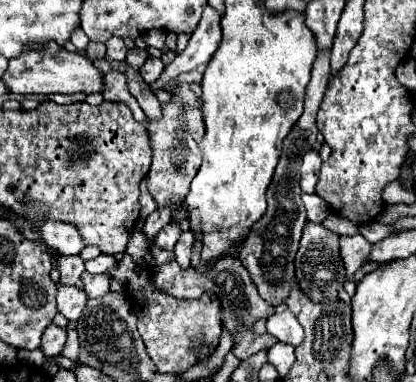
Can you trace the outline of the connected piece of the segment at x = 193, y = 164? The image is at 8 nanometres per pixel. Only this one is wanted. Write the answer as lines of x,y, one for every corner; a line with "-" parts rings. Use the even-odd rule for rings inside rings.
179,84
173,90
173,100
163,104
163,118
159,118
159,122
147,120
147,132
153,148
153,164
147,174
147,188
157,202
157,208
167,206
171,198
181,204
189,192
191,180
201,166
201,152
197,144
205,134
205,124
199,112
199,98
201,84

